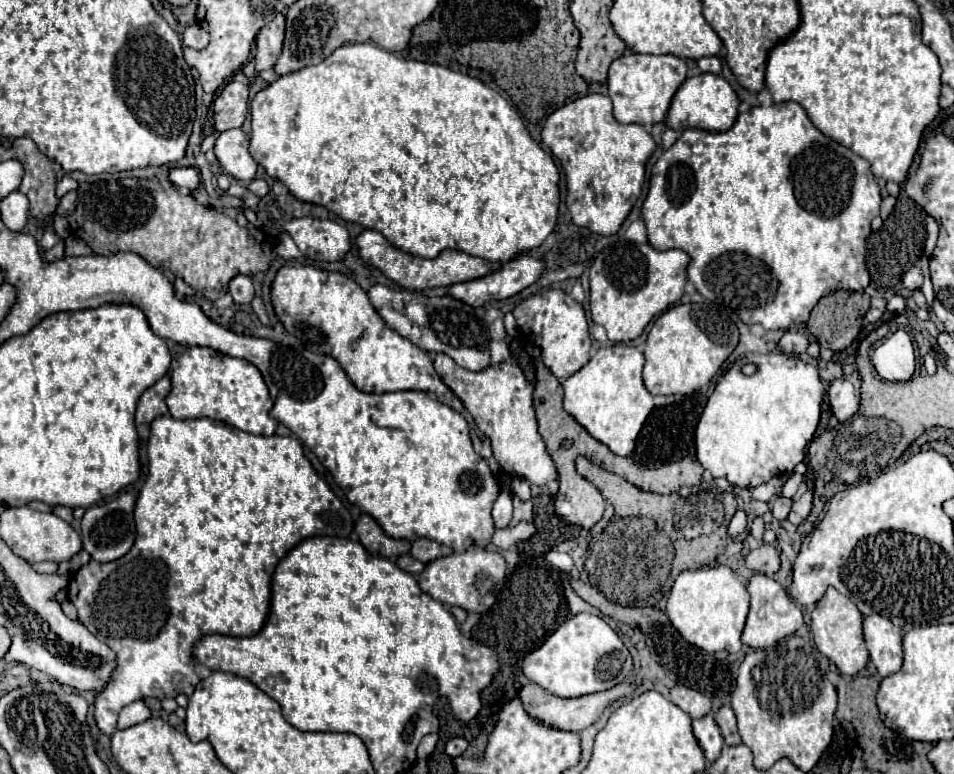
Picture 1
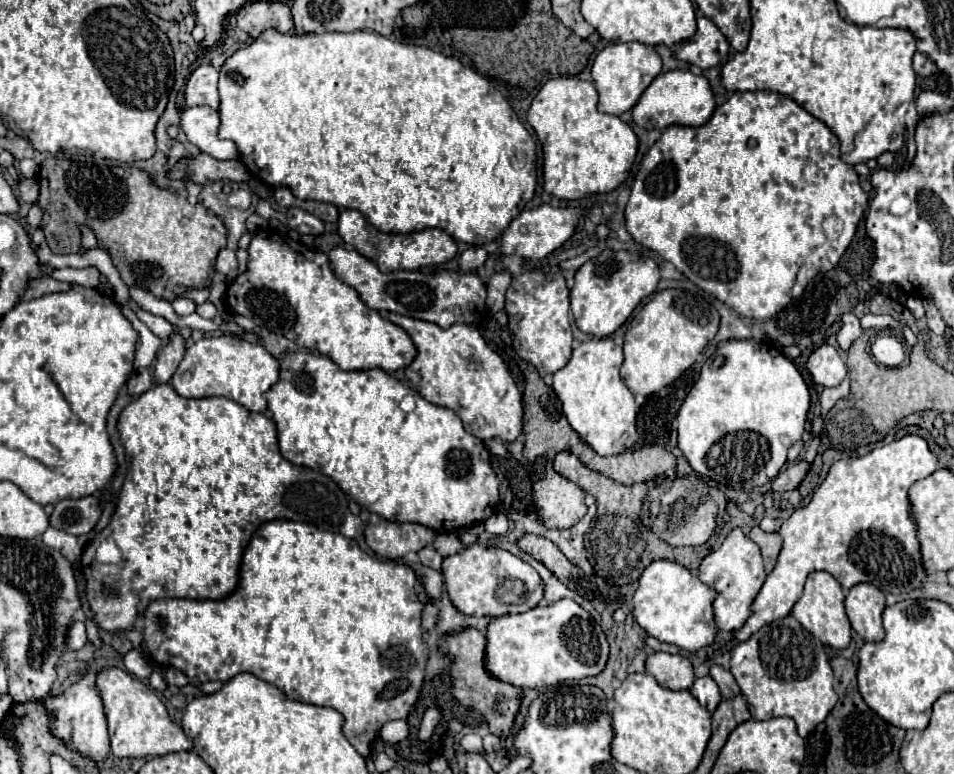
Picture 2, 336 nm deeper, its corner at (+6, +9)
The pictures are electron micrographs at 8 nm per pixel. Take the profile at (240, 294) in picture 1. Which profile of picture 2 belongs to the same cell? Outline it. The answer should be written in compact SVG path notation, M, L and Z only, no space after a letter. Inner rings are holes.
M222 249L216 259L216 271L226 277L228 283L232 283L238 277L238 263L236 263L236 253L232 249Z

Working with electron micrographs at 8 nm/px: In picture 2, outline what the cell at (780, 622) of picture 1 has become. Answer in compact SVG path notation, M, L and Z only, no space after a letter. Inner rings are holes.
M740 527L732 529L728 533L728 537L722 541L722 545L714 551L710 551L700 567L698 567L698 577L702 583L706 583L710 589L716 591L716 599L714 599L714 621L716 627L720 631L736 631L744 625L744 621L750 617L750 605L754 601L754 597L758 595L760 587L764 585L766 573L764 573L764 565L762 565L762 555L760 549L754 541L750 541Z

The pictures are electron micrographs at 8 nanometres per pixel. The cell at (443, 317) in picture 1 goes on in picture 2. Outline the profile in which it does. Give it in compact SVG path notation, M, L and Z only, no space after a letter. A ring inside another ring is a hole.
M334 247L328 253L334 275L354 287L360 299L376 311L394 311L406 317L432 321L440 327L454 323L478 323L486 313L486 285L474 273L438 269L438 271L390 271L382 273L370 259L354 249Z

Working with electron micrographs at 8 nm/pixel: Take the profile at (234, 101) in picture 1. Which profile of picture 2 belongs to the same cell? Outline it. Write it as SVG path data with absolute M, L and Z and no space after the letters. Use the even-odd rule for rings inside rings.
M202 63L198 65L190 79L186 81L186 105L188 107L196 107L196 105L208 105L212 109L218 109L220 105L220 97L218 97L218 71L208 65Z

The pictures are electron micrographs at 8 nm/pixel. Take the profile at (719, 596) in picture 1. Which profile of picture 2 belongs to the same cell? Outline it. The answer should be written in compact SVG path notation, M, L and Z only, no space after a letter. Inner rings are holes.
M658 559L652 561L638 579L632 615L648 635L692 653L710 645L716 637L718 629L712 613L714 597L716 593L696 575L690 575L686 567L666 559Z

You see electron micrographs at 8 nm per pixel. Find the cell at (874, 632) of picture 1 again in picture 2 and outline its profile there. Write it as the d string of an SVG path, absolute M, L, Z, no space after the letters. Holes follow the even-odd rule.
M854 585L844 599L846 615L854 631L866 641L880 641L884 637L882 629L882 611L884 611L884 593L874 589L874 585Z

